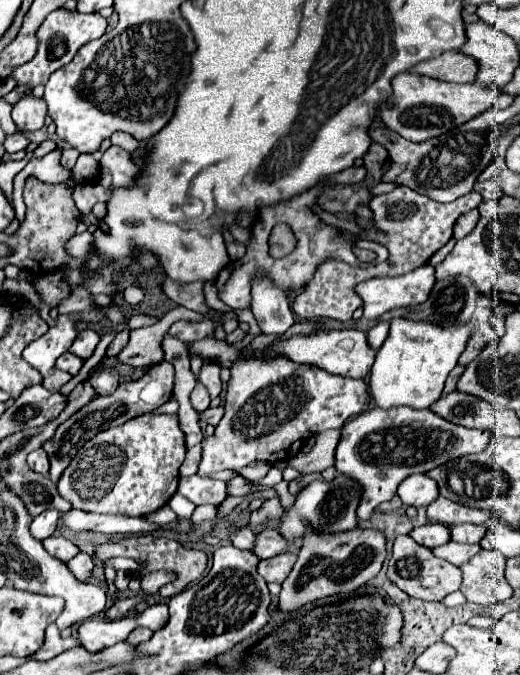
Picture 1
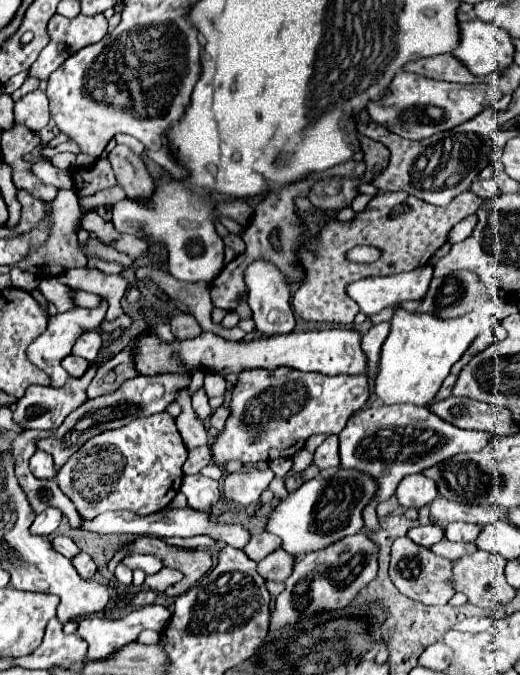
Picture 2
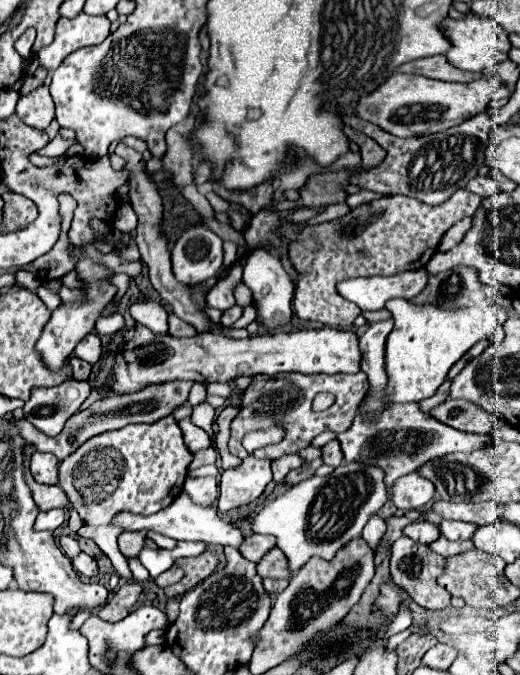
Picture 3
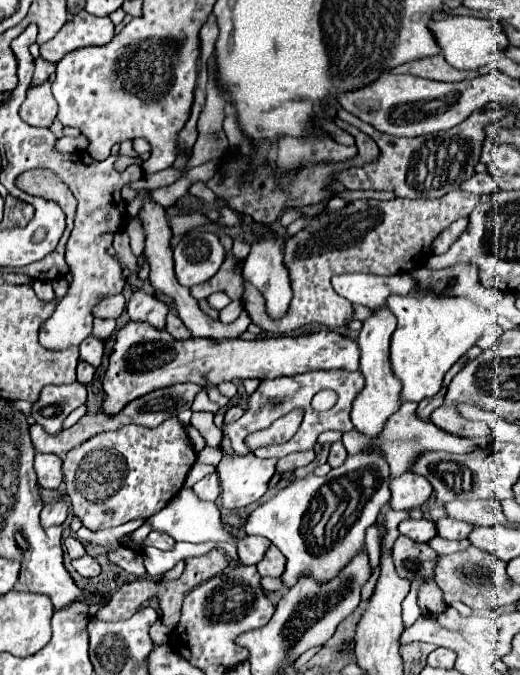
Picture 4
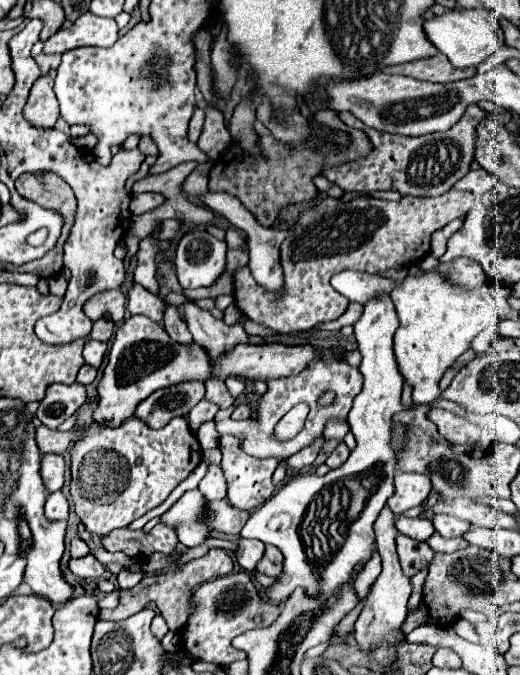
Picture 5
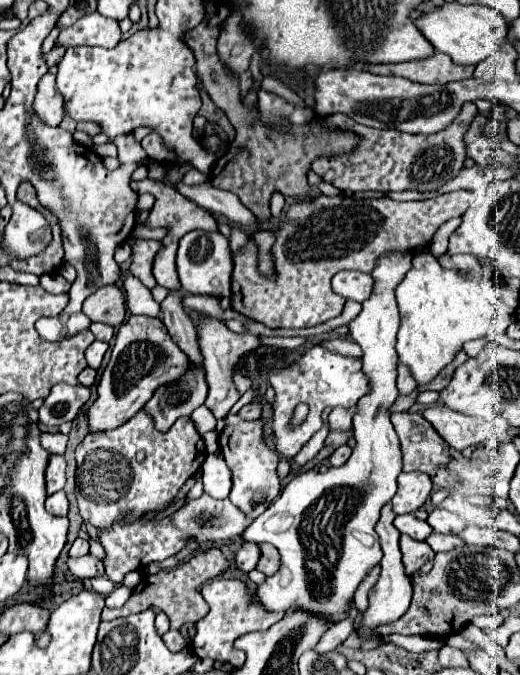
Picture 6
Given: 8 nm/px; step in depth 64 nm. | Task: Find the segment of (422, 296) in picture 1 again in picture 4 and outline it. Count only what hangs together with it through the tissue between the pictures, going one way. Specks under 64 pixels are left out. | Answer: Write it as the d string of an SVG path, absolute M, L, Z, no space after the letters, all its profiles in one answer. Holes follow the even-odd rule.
M342 274L332 278L334 290L352 304L382 308L392 294L408 294L418 286L410 274L374 276L374 274Z

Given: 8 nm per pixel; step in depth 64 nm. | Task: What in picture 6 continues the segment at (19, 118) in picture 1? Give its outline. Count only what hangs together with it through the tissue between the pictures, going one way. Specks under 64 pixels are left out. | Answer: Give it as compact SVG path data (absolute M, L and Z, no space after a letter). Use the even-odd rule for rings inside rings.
M50 72L46 76L42 76L42 80L36 88L36 98L34 98L34 112L48 126L58 126L64 118L62 96L56 92L54 80L56 78Z

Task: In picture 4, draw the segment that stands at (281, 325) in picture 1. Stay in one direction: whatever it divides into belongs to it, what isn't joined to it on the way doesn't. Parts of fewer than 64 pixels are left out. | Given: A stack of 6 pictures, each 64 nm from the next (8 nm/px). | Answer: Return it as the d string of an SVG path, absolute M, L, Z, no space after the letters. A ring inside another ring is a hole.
M260 234L256 238L258 242L252 244L252 250L244 260L242 276L264 296L268 316L278 320L288 314L288 304L292 300L290 276L282 262L280 240Z

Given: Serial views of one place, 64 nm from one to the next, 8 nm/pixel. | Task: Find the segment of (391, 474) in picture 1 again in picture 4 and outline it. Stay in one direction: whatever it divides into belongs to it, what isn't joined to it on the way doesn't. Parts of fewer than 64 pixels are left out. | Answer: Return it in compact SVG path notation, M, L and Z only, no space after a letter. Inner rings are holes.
M404 402L398 412L394 412L390 416L390 420L386 420L382 432L374 438L364 436L362 432L350 430L342 434L342 444L348 452L348 456L354 456L356 452L364 452L364 450L372 450L372 452L380 452L380 448L384 448L382 456L388 460L392 478L408 472L412 468L412 464L424 454L424 452L456 452L456 454L468 454L478 446L478 440L474 438L460 438L460 436L452 436L450 432L444 432L442 428L438 428L432 422L426 422L422 418L418 418L416 414L416 402ZM372 524L366 532L366 550L368 550L368 556L370 556L372 568L376 568L376 564L380 562L380 540L382 540L384 532L386 532L386 528L380 526L380 524Z

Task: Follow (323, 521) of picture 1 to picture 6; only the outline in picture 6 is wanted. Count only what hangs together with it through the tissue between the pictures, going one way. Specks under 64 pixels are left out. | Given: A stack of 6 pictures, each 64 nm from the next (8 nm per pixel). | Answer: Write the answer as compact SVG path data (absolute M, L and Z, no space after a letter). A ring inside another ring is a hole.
M388 254L378 260L372 270L376 278L374 292L362 302L358 318L348 324L352 340L358 342L364 352L362 372L368 376L370 384L370 392L358 400L352 416L356 438L352 456L344 466L330 468L324 474L308 470L294 476L268 510L254 518L242 534L242 538L250 542L272 542L282 556L280 570L268 576L256 590L266 610L286 612L290 608L304 608L338 622L348 616L348 602L360 580L382 558L374 524L380 518L380 508L396 494L396 476L402 472L400 442L390 422L390 408L400 394L396 388L398 356L394 350L400 316L394 288L410 270L410 260L410 254Z

